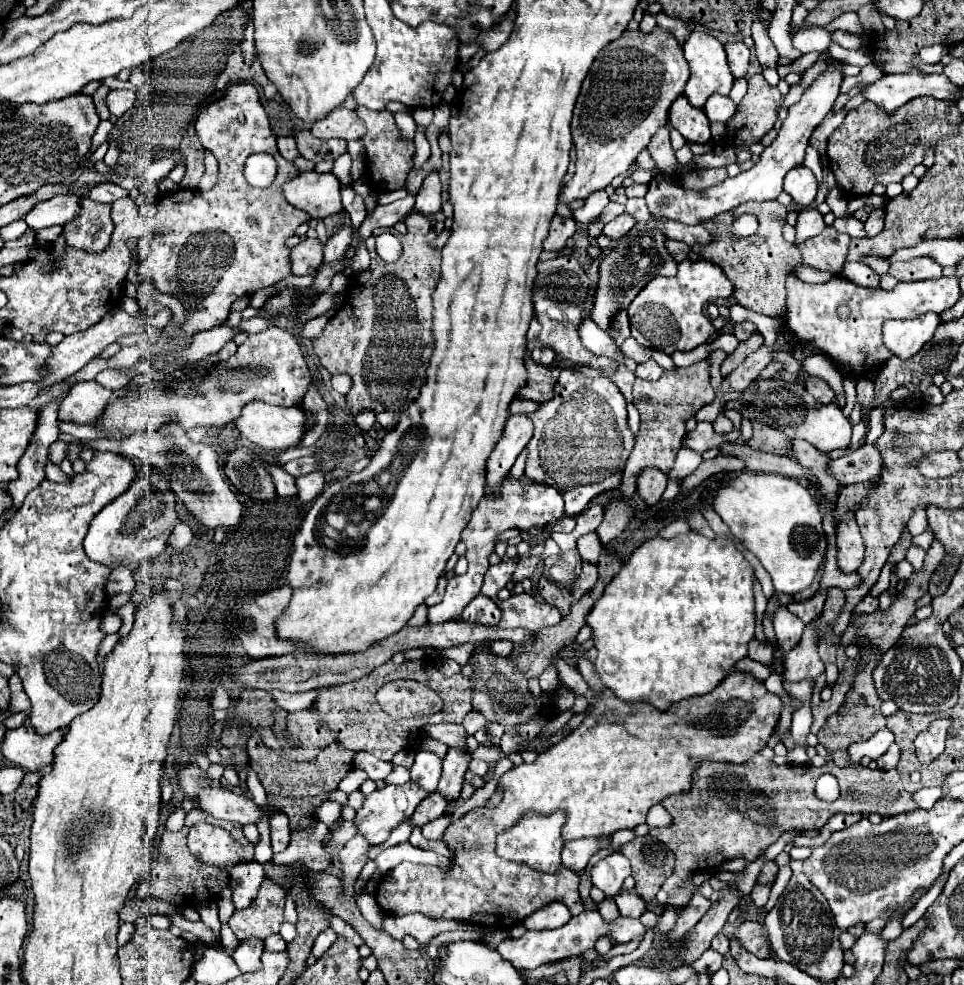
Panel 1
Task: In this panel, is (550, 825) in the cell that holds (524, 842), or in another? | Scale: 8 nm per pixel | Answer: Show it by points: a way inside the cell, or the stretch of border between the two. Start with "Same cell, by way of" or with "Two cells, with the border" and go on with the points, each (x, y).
Same cell, by way of (537, 834)

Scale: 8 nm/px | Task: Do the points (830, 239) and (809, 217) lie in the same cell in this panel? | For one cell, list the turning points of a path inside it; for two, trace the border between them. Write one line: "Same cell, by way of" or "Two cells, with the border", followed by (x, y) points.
Two cells, with the border (798, 245), (804, 242), (804, 240), (807, 240), (808, 238), (817, 236), (819, 233), (821, 233), (822, 228), (824, 228), (824, 226)

